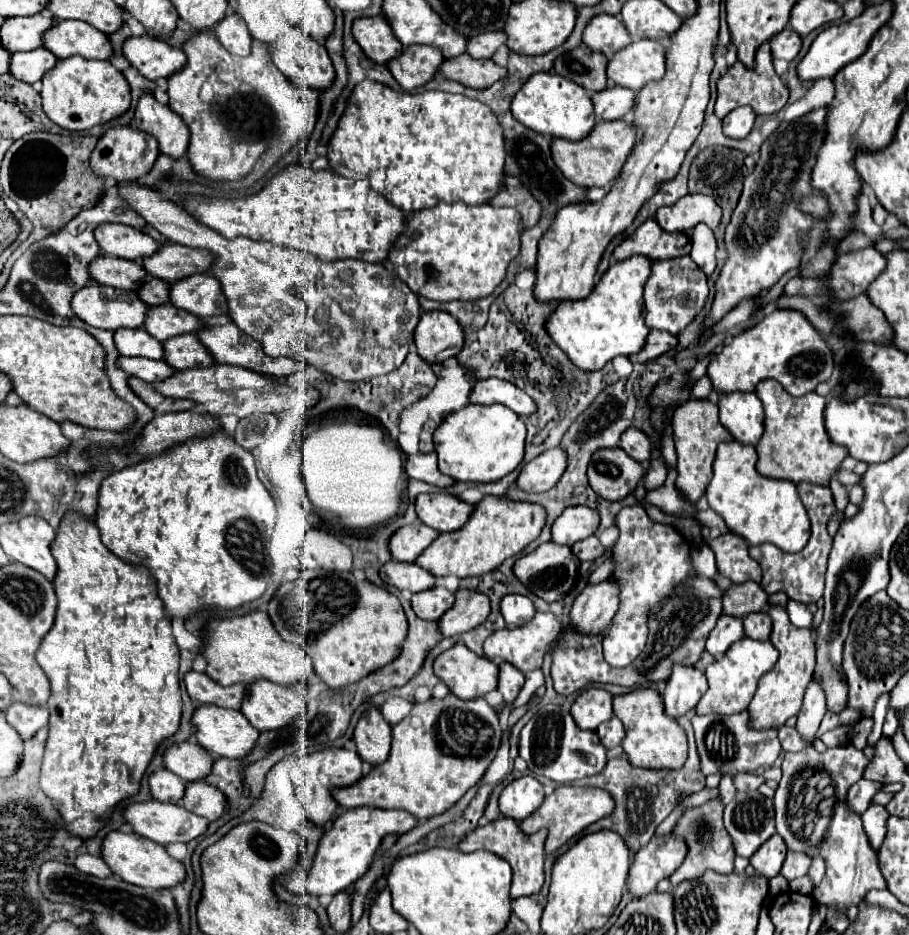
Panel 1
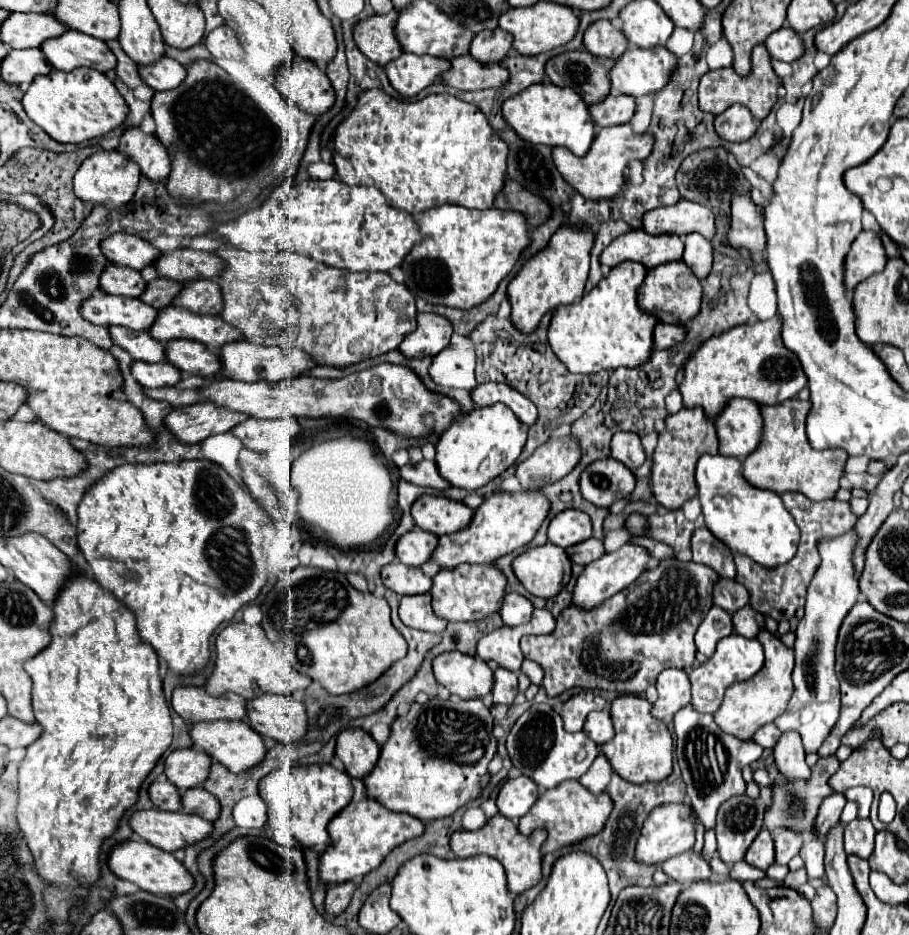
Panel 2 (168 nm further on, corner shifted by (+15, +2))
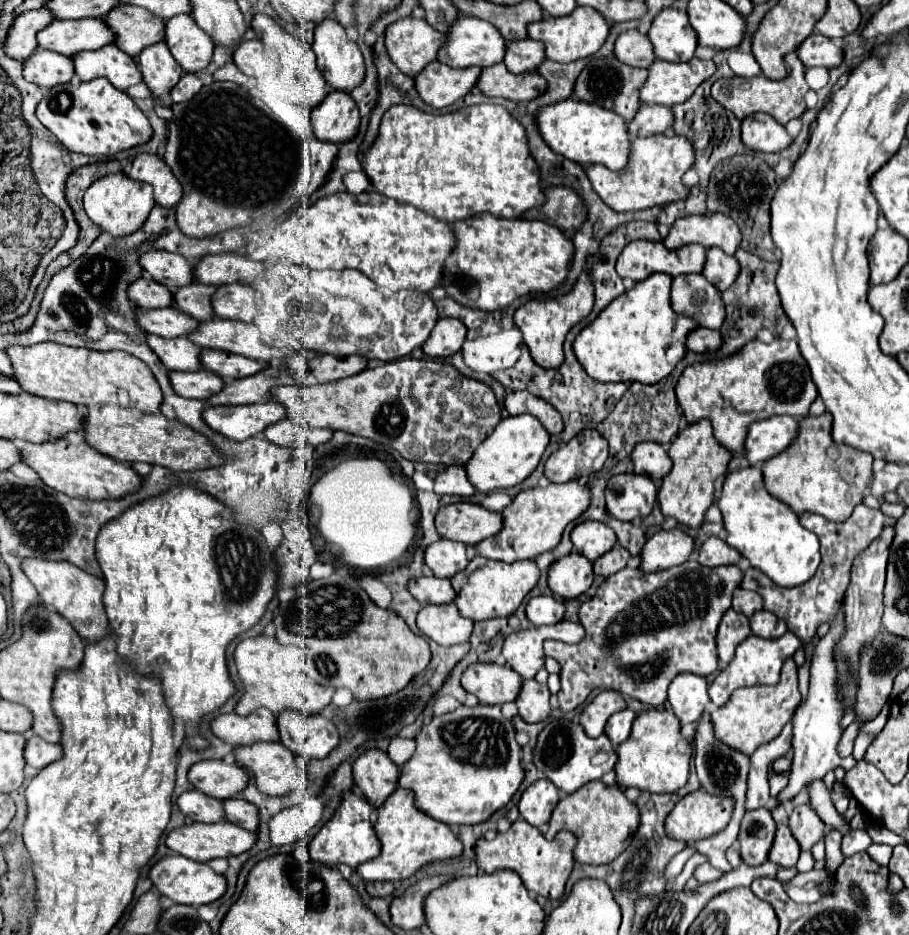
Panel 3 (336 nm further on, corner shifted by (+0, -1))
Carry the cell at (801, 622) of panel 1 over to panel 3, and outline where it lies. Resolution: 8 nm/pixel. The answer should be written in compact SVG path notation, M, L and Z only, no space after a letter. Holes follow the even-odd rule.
M790 631L784 633L778 639L762 639L756 635L750 635L748 639L744 639L744 643L740 643L740 647L736 647L736 657L732 659L732 663L720 671L720 675L714 679L714 683L710 685L708 693L714 705L724 705L728 701L728 697L732 695L734 689L740 687L750 687L750 685L776 685L780 679L780 669L782 669L782 661L790 659L800 647L800 639L794 637Z

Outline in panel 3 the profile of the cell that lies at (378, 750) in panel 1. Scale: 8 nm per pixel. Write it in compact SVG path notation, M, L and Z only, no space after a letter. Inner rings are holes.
M370 749L354 761L354 781L372 807L380 807L398 787L398 767L380 749Z

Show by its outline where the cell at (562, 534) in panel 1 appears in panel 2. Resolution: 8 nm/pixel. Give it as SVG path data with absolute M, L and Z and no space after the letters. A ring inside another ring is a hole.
M575 508L559 512L549 524L547 538L549 538L549 542L553 542L561 548L583 542L583 540L591 538L591 520L585 512L575 510Z

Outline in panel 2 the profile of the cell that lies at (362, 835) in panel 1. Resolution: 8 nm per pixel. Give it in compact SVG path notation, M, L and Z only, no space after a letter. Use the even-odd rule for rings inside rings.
M361 800L349 802L347 808L329 822L327 830L331 842L319 856L319 880L329 886L333 882L357 880L357 876L363 878L367 872L377 868L395 846L423 834L423 822L411 814L391 812L375 800Z

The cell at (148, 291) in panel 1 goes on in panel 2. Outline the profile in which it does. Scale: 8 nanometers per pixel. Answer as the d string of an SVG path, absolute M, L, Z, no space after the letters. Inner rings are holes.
M155 278L147 284L145 292L139 296L145 304L153 306L155 310L161 310L165 306L171 304L173 296L181 290L183 286L179 282L173 282L173 280L167 280L167 278Z

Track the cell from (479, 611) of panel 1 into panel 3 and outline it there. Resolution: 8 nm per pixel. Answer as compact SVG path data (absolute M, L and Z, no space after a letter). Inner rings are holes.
M476 557L468 563L464 571L456 573L450 581L452 581L452 587L458 587L454 603L458 605L460 615L472 621L482 621L482 619L512 615L522 603L522 599L536 587L538 579L540 579L540 569L536 569L534 561L504 563L504 561Z

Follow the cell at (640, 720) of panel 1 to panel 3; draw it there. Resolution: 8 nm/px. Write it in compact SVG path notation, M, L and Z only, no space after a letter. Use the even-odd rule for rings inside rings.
M648 709L646 713L640 713L632 725L630 739L616 747L616 753L616 783L622 789L636 787L650 793L674 793L688 781L692 745L682 737L676 715L668 711Z

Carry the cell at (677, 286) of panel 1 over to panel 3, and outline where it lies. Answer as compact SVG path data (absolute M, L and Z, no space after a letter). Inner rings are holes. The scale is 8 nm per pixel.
M680 275L672 281L672 309L708 329L720 329L724 323L720 291L704 275Z

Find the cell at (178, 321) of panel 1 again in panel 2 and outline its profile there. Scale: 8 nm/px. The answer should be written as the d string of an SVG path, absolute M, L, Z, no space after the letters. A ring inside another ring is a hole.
M165 306L159 310L157 320L149 328L149 334L159 342L175 338L197 340L215 350L227 342L243 338L237 328L223 322L219 316L203 316L179 306Z

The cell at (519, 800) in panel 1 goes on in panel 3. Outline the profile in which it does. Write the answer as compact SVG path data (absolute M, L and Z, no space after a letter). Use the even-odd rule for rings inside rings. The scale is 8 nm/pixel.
M540 779L522 793L518 809L520 809L520 815L530 825L540 827L550 821L550 815L558 801L560 801L560 791L548 779Z

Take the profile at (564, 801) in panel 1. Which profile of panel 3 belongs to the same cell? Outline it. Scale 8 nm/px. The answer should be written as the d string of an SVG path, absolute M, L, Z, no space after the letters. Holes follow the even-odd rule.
M592 781L580 787L576 795L566 795L564 799L560 799L544 837L554 839L554 835L562 829L572 831L578 839L578 845L574 849L576 861L588 865L604 865L616 859L616 855L620 855L628 847L626 841L632 839L632 835L638 831L638 825L640 825L638 807L626 799L620 787L608 787L602 781Z

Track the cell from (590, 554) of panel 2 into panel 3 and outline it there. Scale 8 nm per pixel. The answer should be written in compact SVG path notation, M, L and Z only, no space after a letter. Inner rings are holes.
M616 545L612 551L608 551L606 555L602 555L600 559L594 561L594 573L602 575L602 577L618 573L620 569L624 569L628 565L628 559L630 559L630 553L624 547Z

